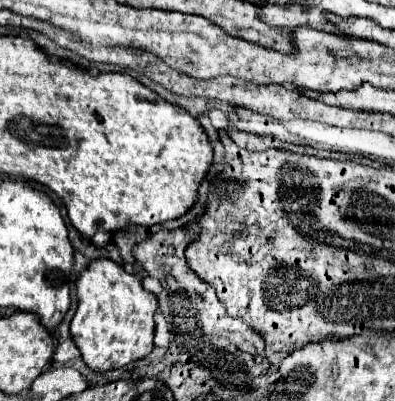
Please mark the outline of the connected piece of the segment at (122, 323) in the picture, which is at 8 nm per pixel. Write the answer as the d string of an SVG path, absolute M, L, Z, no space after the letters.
M97 258L77 276L75 290L77 290L79 306L71 320L71 336L73 336L75 346L79 348L85 364L91 370L107 372L113 368L121 368L121 366L127 366L129 362L145 358L153 350L153 332L155 332L153 314L157 310L157 298L143 288L143 284L137 276L127 274L123 270L123 266L115 264L113 260Z

